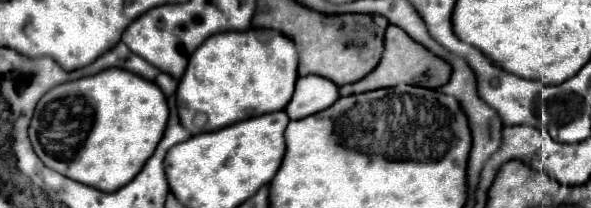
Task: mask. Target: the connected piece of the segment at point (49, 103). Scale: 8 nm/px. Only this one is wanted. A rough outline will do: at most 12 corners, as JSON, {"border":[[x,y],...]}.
{"border":[[110,67],[50,89],[30,141],[100,191],[130,183],[164,135],[154,81]]}

